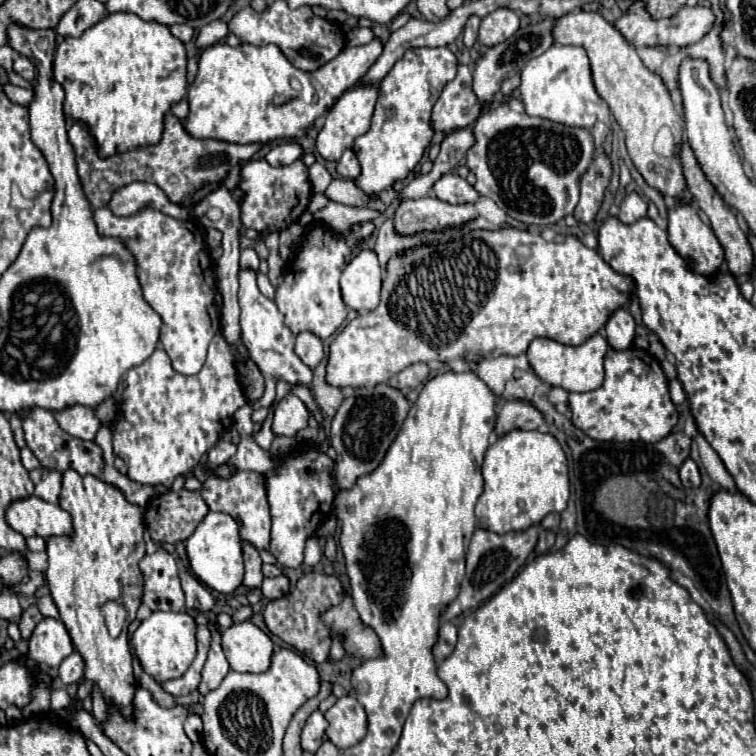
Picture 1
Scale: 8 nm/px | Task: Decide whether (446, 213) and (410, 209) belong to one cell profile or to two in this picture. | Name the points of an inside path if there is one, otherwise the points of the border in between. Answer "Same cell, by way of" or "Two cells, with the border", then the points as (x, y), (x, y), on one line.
Same cell, by way of (428, 211)

